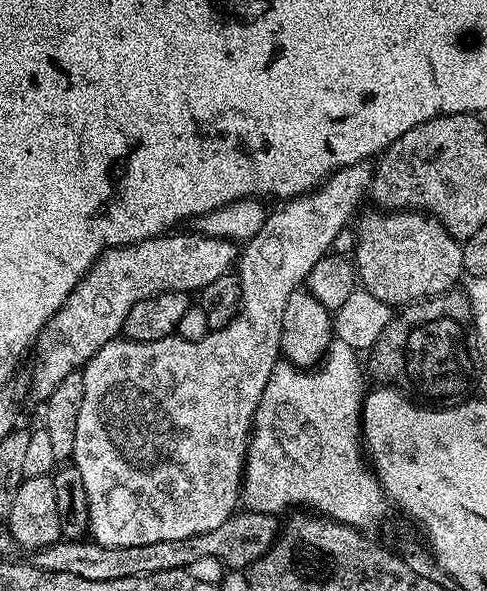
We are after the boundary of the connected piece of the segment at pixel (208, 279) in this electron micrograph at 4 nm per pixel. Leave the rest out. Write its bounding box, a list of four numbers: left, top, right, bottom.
[31,232,236,400]

